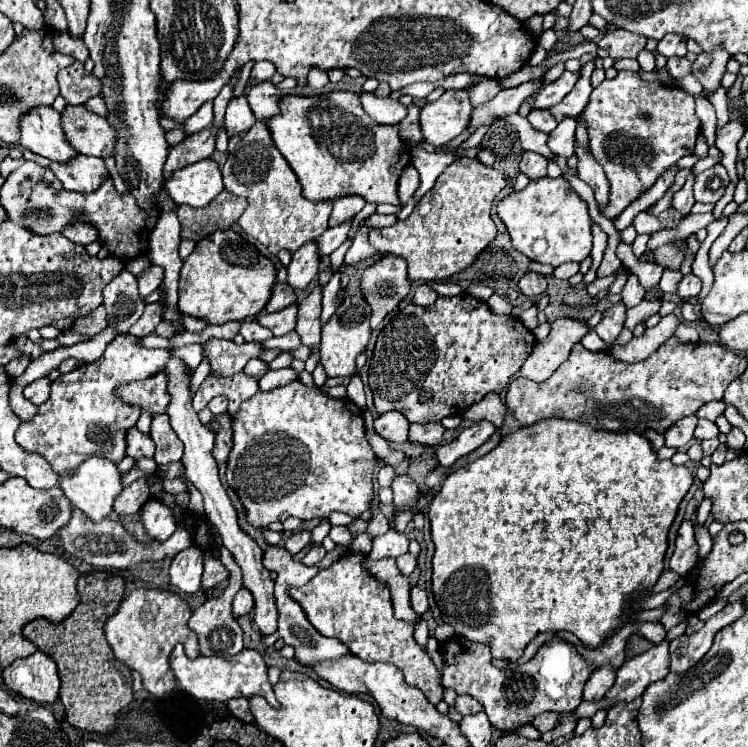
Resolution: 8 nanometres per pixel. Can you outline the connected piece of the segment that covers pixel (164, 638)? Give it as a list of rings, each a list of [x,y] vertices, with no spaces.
[[[136,589],[120,603],[118,613],[106,621],[104,631],[116,661],[124,663],[132,671],[138,671],[144,689],[150,691],[156,699],[168,699],[176,689],[176,679],[168,663],[172,649],[182,643],[190,659],[198,657],[196,633],[186,625],[190,613],[192,611],[188,609],[188,605],[170,591]]]

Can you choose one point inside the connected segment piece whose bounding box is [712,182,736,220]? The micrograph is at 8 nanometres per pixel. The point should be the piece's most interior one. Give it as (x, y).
(729, 192)

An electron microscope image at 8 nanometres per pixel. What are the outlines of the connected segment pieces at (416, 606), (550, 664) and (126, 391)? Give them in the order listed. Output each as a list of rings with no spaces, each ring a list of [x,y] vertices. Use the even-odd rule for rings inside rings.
[[[414,587],[410,591],[410,603],[412,603],[414,613],[418,613],[418,615],[428,611],[428,595],[426,595],[426,591],[420,589],[420,587]]]
[[[460,635],[450,637],[438,647],[438,651],[444,661],[442,685],[454,689],[458,695],[468,693],[470,697],[478,699],[484,705],[492,727],[500,731],[524,725],[544,711],[574,711],[582,703],[584,683],[594,671],[594,665],[586,663],[572,643],[558,637],[544,643],[528,663],[522,663],[514,669],[496,669],[492,665],[488,645],[468,641]]]
[[[158,373],[158,375],[152,375],[144,381],[122,385],[116,393],[126,403],[134,403],[140,409],[150,411],[152,415],[154,413],[166,413],[166,407],[168,407],[168,401],[170,401],[170,395],[166,391],[166,381],[168,381],[166,375]]]

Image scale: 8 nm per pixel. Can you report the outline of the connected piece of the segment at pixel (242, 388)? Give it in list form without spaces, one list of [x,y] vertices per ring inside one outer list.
[[[236,373],[230,377],[206,377],[202,381],[202,385],[198,387],[196,395],[194,395],[194,411],[202,411],[208,401],[216,395],[226,395],[230,399],[230,413],[236,415],[238,407],[242,401],[246,401],[248,397],[252,397],[258,391],[258,379],[250,377],[246,373]]]

